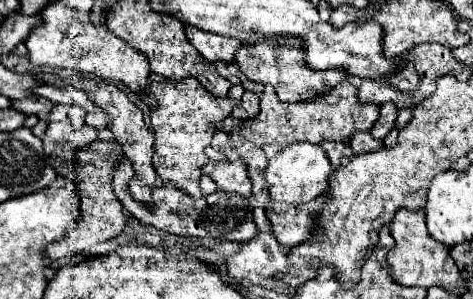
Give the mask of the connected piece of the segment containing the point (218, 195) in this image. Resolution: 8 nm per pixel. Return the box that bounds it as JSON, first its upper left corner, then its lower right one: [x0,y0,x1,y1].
[114,157,260,243]

